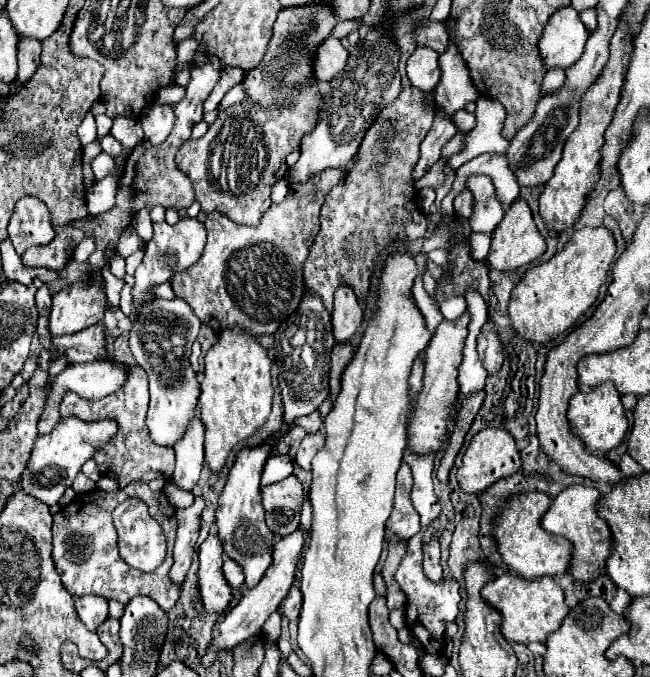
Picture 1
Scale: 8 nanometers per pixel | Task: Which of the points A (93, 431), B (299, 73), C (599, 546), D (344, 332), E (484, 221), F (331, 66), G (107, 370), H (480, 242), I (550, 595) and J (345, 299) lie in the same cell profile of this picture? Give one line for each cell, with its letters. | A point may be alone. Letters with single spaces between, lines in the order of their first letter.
A
B
C
D J
E
F
G
H
I

